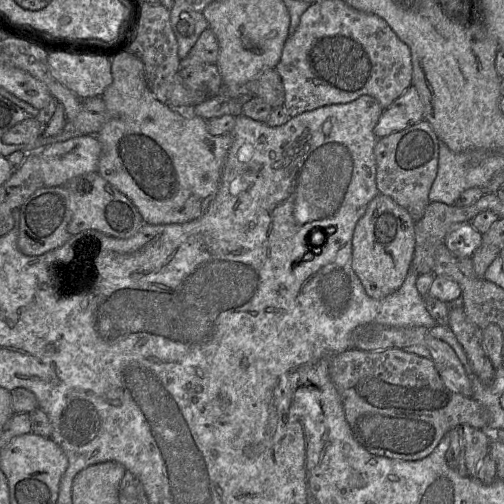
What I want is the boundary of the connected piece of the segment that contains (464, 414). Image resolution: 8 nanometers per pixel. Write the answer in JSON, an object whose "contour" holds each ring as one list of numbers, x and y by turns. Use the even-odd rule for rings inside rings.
{"contour":[[403,349,383,351,346,350,332,357,329,375,342,400,345,417,354,439,369,453,390,459,417,461,427,457,451,430,464,424,487,430,487,409,472,397,450,391,440,378,431,359]]}

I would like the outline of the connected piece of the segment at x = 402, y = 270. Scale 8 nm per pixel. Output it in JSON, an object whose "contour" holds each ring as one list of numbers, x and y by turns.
{"contour":[[379,194,369,204,364,216,357,222,352,238,352,268,365,292,373,299,381,300,396,292,404,283,415,249,415,221,409,213,388,196]]}

